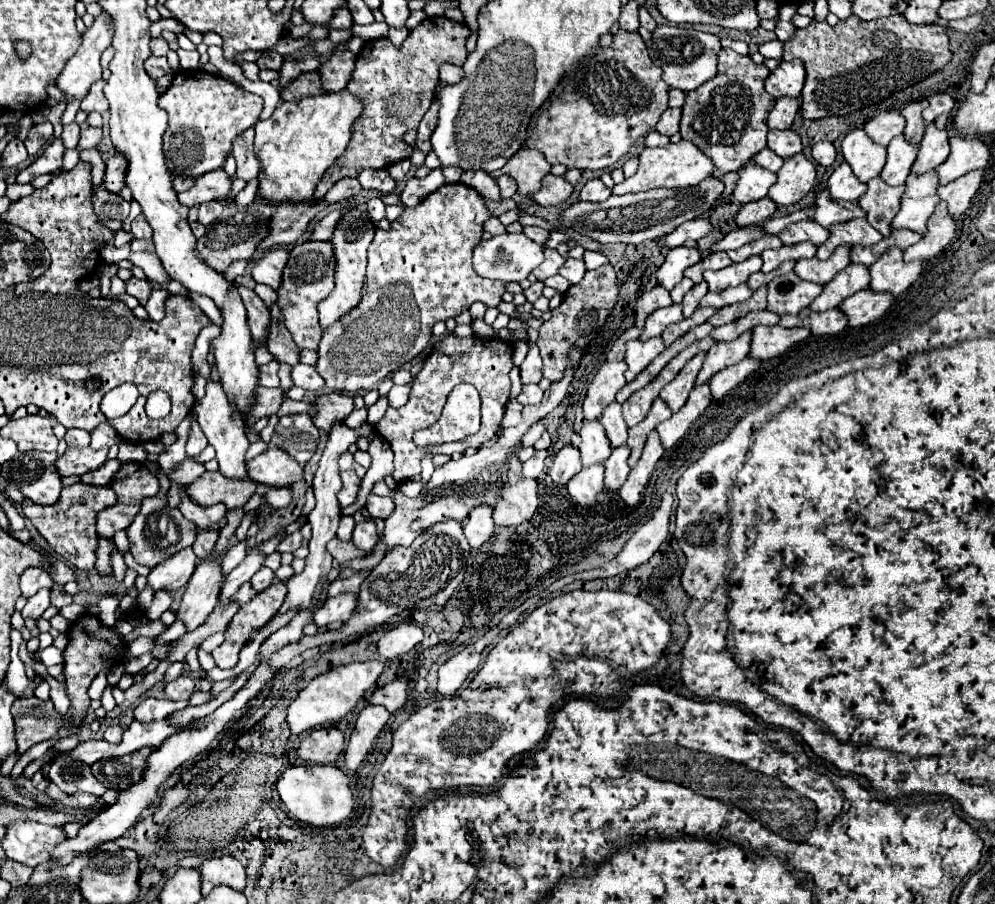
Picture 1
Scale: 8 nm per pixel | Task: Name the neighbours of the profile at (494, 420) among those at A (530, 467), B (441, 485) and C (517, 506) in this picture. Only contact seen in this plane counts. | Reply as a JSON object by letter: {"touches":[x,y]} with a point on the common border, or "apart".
{"A":"apart","B":{"touches":[491,440]},"C":"apart"}

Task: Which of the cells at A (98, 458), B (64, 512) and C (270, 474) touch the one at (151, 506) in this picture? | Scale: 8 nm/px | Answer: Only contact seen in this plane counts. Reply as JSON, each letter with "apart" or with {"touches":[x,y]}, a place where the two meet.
{"A":"apart","B":"apart","C":"apart"}

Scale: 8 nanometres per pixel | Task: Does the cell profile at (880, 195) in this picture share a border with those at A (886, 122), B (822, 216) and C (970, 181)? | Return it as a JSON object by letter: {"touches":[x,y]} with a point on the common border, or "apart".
{"A":"apart","B":{"touches":[862,209]},"C":"apart"}

